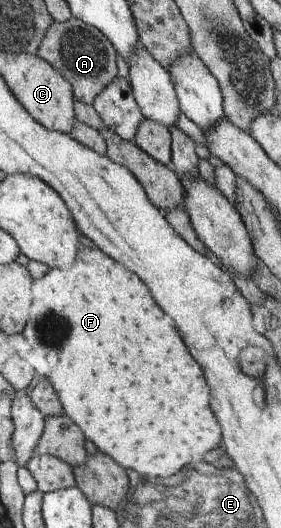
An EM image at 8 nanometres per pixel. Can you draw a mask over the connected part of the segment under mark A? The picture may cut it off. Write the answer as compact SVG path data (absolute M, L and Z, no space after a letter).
M73 16L64 22L53 21L45 35L38 56L71 84L76 101L93 105L95 97L117 76L117 52L111 41L92 25Z

